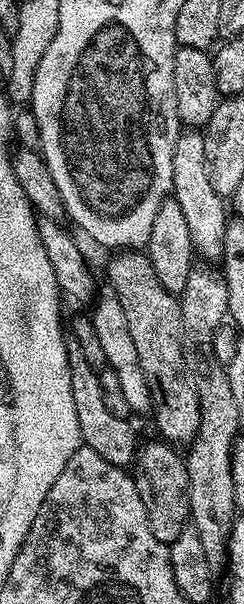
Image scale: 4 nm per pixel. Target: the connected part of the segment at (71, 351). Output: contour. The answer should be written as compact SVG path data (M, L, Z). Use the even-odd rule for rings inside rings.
M69 338L65 345L67 347L67 366L70 367L70 385L73 392L74 407L78 416L81 442L87 447L98 452L107 462L115 466L125 468L135 458L138 448L138 440L125 417L111 414L103 402L101 379L99 372L90 367L86 355L82 352L75 338Z

